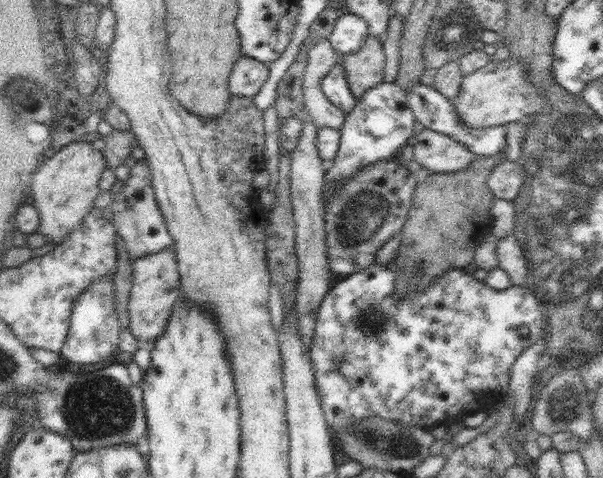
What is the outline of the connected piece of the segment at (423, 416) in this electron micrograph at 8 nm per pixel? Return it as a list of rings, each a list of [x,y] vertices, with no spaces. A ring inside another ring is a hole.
[[[375,261],[367,267],[356,269],[350,272],[345,279],[335,282],[331,289],[324,295],[318,314],[312,343],[309,349],[310,359],[312,359],[312,367],[316,373],[316,390],[322,403],[322,411],[329,428],[351,429],[354,425],[361,423],[366,418],[378,418],[396,421],[402,424],[421,426],[425,428],[433,428],[437,425],[449,425],[452,422],[462,422],[468,415],[475,412],[493,411],[498,403],[500,403],[509,393],[510,374],[514,362],[518,356],[524,352],[524,348],[534,345],[534,342],[543,335],[545,330],[546,311],[543,305],[536,298],[536,295],[530,288],[524,285],[510,285],[506,290],[499,291],[485,281],[480,281],[474,277],[469,269],[453,268],[433,282],[425,290],[420,290],[405,296],[403,300],[395,300],[392,291],[396,282],[397,268],[393,263],[380,264]],[[526,324],[528,326],[529,340],[522,337],[518,333],[518,326]]]

